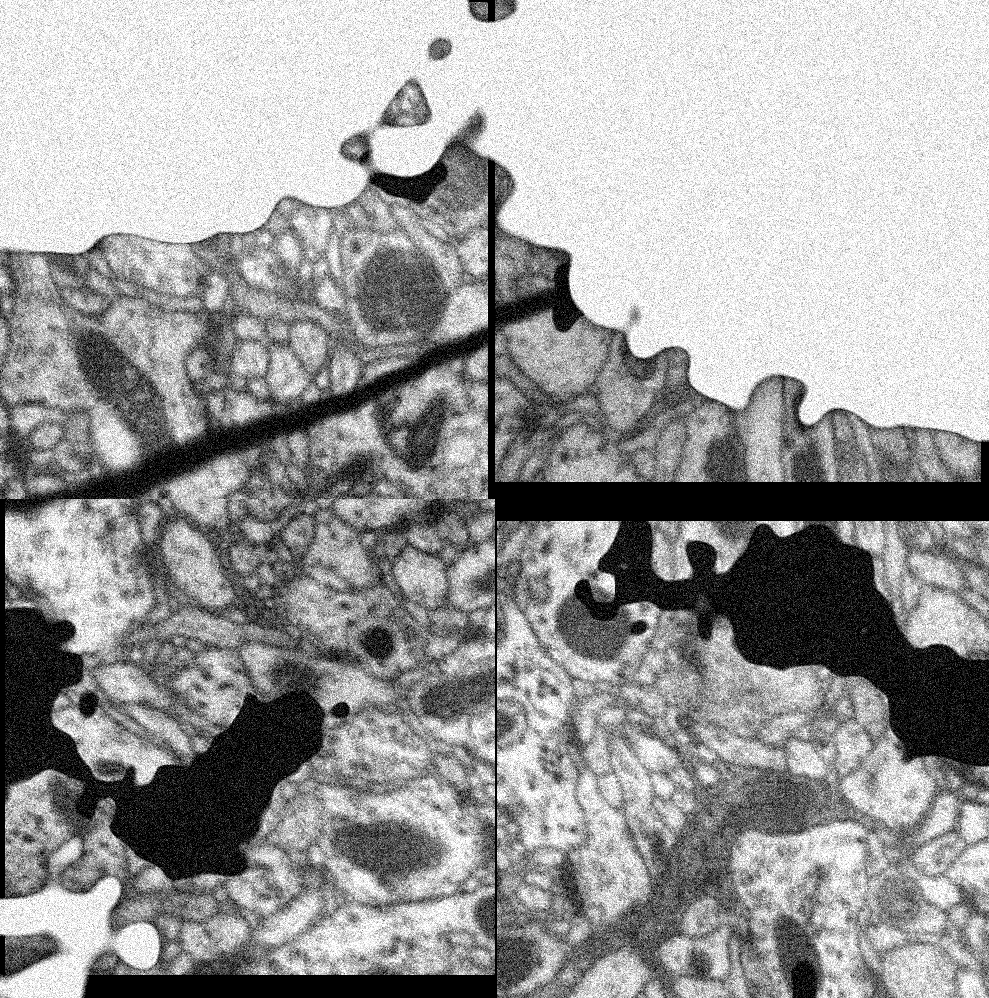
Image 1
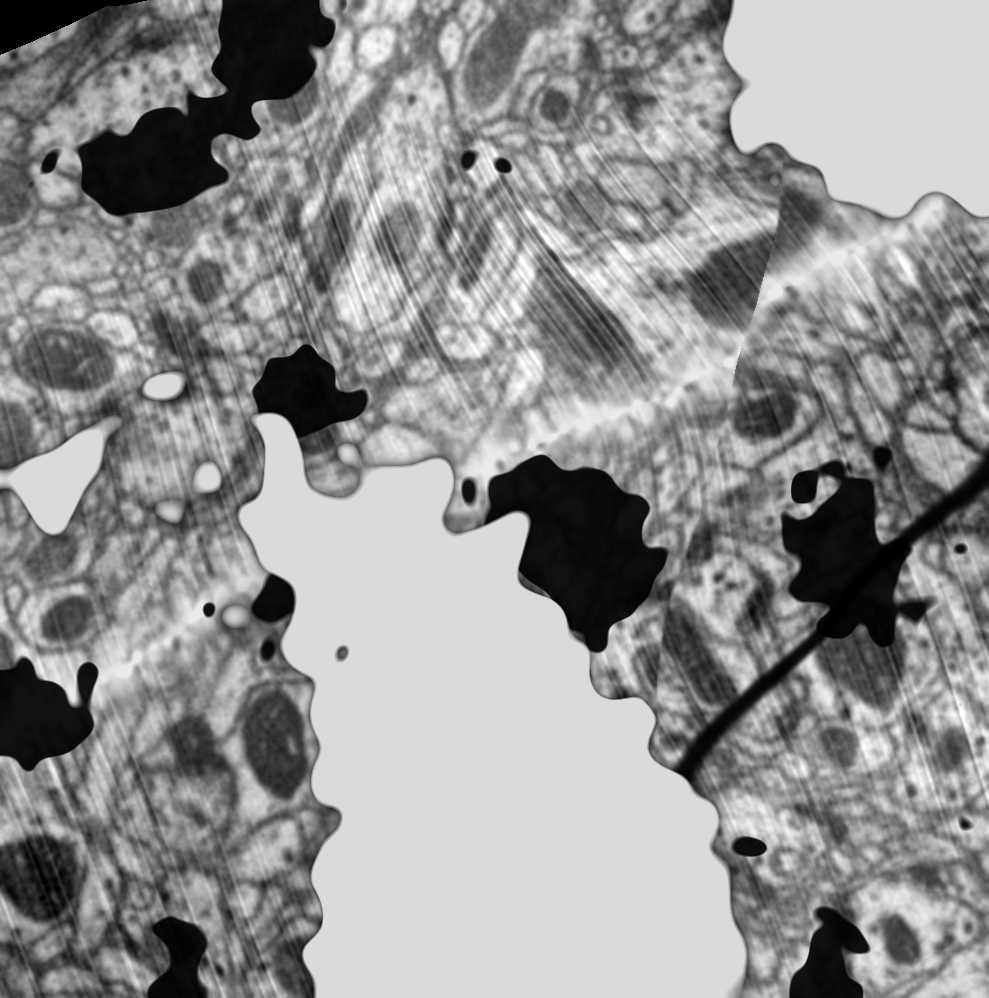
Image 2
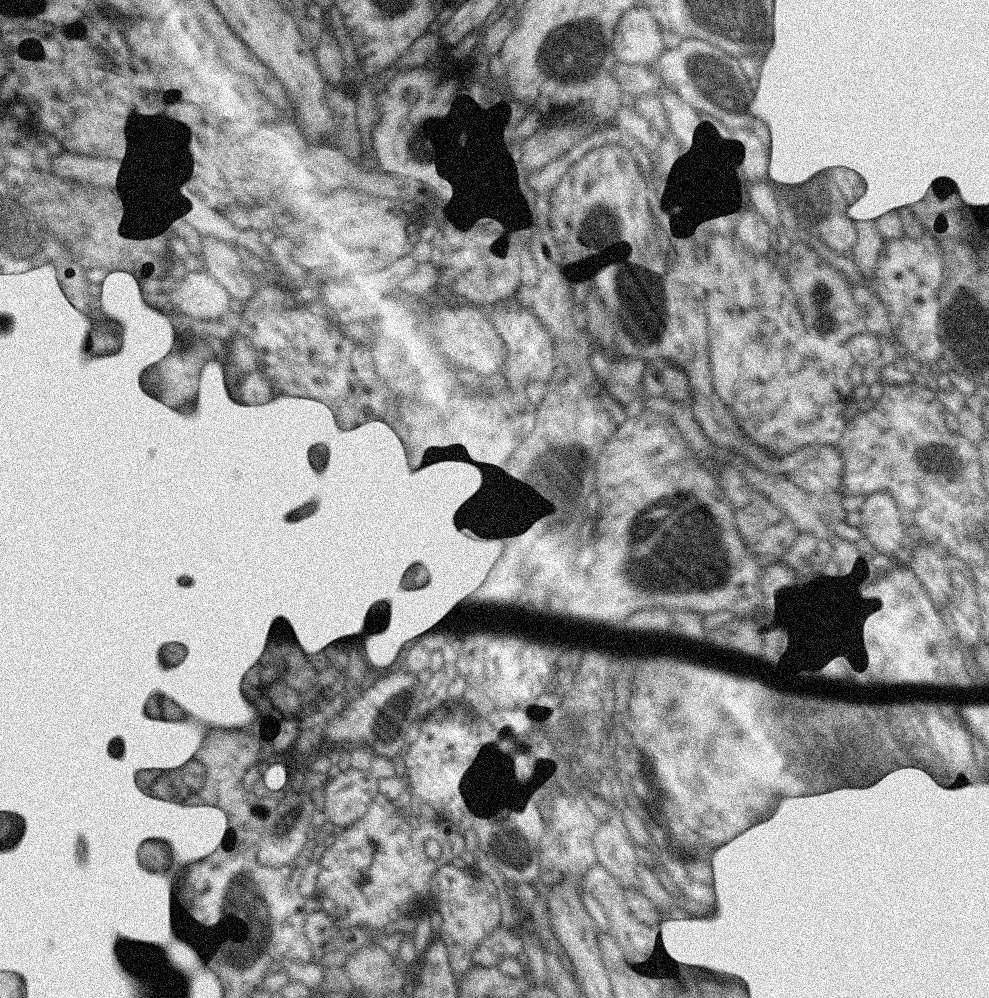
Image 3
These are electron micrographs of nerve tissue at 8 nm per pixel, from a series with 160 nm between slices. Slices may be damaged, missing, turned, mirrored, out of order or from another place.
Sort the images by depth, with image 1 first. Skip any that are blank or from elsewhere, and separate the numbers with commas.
1, 2, 3

